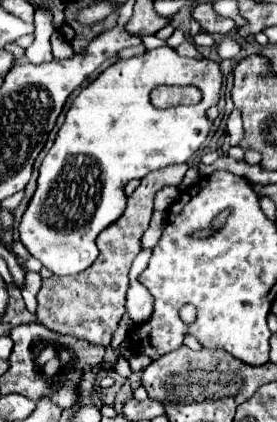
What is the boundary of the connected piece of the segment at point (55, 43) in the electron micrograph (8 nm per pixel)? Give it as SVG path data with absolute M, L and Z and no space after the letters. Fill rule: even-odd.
M52 35L52 39L50 39L50 43L52 43L52 53L54 53L54 59L68 59L68 57L72 57L74 55L74 51L72 51L72 45L68 45L68 41L66 39L60 39L60 35Z

